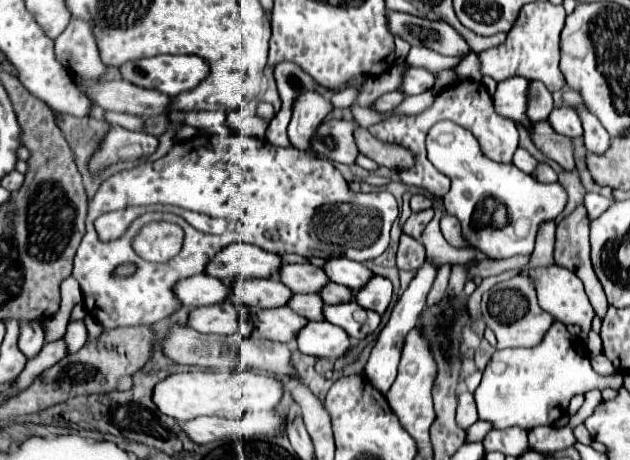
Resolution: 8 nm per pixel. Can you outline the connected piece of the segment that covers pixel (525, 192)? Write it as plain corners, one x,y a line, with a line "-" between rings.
449,120
437,122
429,130
427,156
437,170
441,170
445,176
451,178
451,190
443,196
445,212
457,216
457,220
461,222
461,234
463,234
465,242
469,246
485,252
489,258
511,258
515,254
531,254
539,226
543,222
555,220
567,204
567,192
559,182
541,184
513,164
499,164
499,162
485,158
477,140
473,138
473,134

